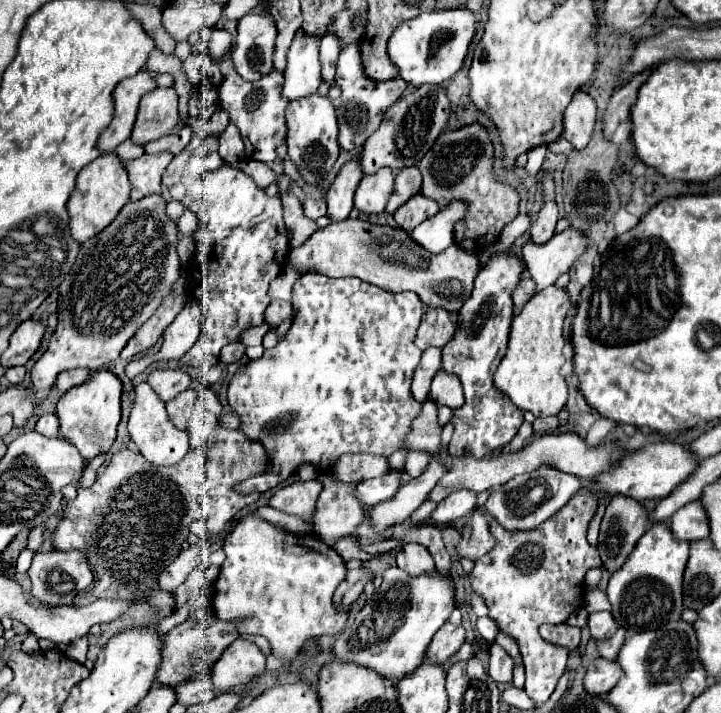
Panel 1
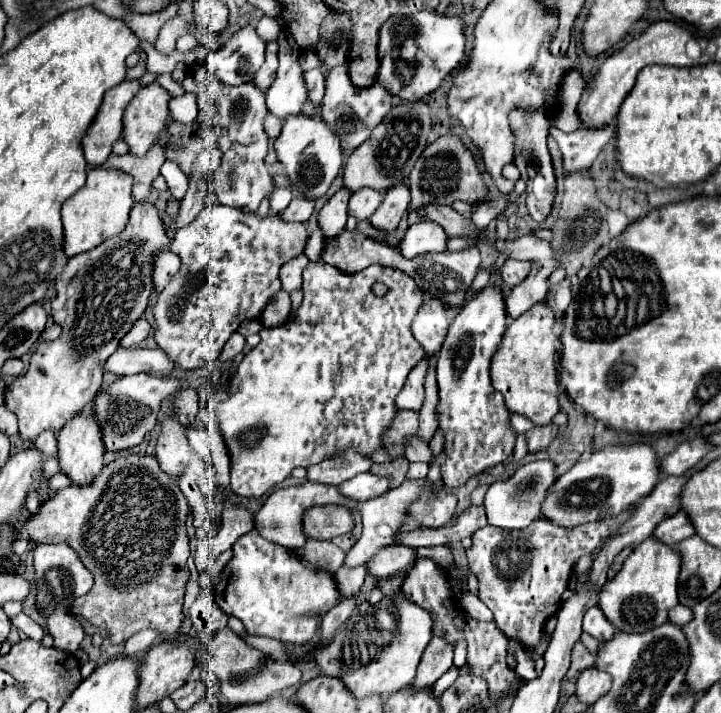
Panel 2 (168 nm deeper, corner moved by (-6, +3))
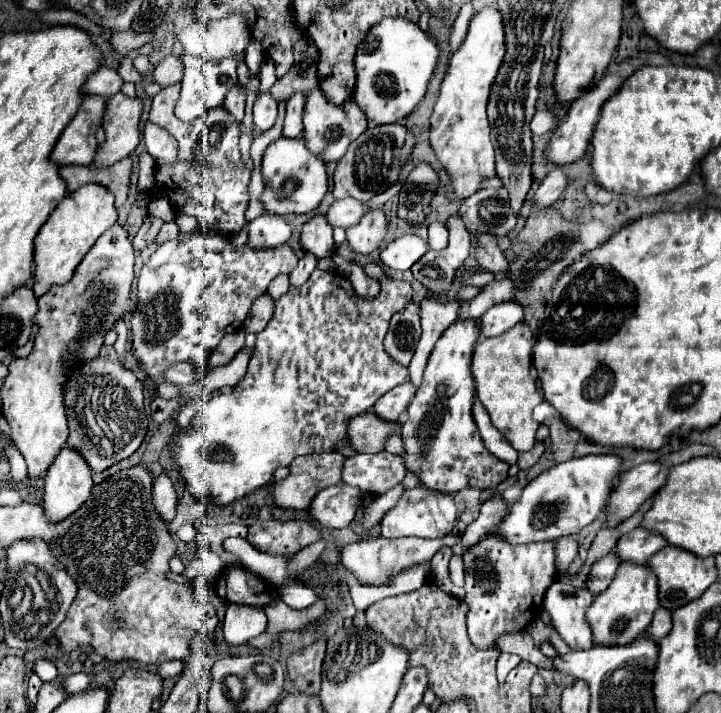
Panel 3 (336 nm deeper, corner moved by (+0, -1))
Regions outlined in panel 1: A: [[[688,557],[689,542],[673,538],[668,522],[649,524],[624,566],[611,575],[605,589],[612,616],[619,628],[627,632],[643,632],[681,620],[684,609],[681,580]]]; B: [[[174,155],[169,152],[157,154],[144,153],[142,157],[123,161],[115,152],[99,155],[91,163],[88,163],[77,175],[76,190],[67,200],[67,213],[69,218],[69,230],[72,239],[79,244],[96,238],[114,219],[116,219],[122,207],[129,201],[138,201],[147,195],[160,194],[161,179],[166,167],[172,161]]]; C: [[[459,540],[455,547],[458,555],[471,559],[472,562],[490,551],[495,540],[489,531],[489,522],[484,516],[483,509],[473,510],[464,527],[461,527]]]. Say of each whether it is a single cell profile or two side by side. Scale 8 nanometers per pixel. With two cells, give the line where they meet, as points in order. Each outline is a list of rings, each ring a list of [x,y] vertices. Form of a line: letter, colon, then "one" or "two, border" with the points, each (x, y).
A: one
B: two, border (124, 163), (124, 170), (130, 183), (129, 200)
C: one

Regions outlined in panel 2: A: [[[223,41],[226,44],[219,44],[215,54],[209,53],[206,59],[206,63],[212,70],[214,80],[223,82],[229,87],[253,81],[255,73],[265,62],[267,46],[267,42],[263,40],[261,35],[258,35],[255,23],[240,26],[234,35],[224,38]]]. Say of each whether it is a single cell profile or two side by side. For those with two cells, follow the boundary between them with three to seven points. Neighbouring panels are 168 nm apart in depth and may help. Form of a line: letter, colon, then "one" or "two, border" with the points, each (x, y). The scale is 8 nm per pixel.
A: one

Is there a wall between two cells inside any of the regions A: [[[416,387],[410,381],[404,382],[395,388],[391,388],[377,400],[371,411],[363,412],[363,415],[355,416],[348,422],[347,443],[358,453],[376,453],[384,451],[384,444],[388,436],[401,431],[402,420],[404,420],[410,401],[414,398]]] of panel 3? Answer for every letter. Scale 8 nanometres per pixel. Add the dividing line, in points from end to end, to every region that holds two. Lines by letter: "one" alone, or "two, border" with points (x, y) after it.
A: two, border (372, 409), (377, 415), (386, 420), (399, 422)

